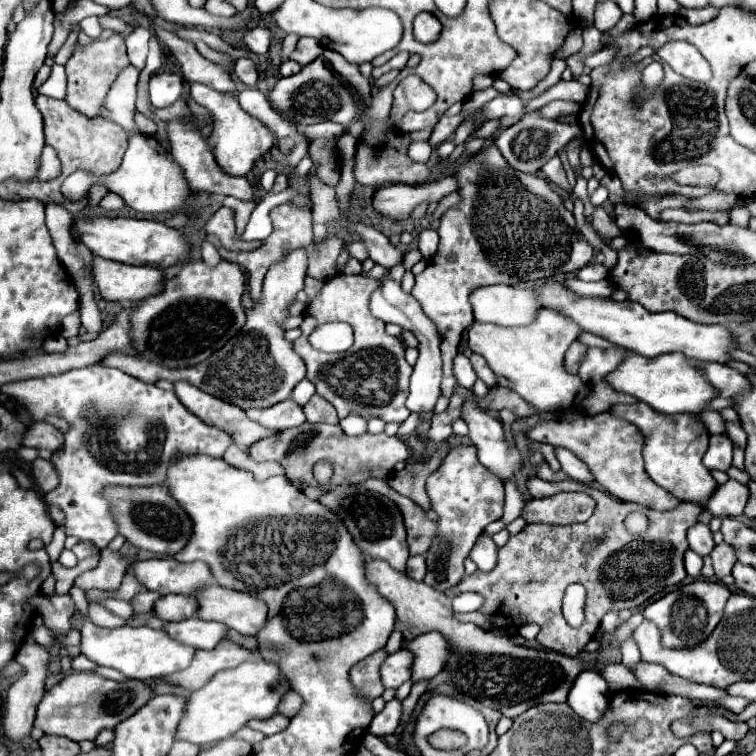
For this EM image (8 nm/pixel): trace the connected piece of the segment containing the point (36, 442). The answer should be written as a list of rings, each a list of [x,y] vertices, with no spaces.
[[[34,422],[28,426],[22,438],[22,446],[32,446],[32,448],[48,448],[48,450],[58,450],[62,446],[64,438],[58,428],[54,428],[48,422]]]

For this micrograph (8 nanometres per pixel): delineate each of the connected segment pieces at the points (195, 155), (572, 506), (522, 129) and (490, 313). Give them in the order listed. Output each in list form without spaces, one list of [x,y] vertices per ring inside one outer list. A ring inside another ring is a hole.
[[[168,122],[168,132],[170,132],[170,144],[172,144],[172,156],[174,160],[184,168],[184,174],[186,174],[186,180],[188,180],[188,186],[192,192],[210,192],[210,194],[222,194],[222,196],[234,196],[238,200],[254,200],[256,198],[256,186],[248,180],[248,178],[236,178],[236,176],[228,176],[224,174],[208,144],[206,144],[206,138],[202,138],[196,128],[188,128],[188,124],[176,124],[176,122]]]
[[[562,492],[550,498],[530,500],[524,508],[526,522],[532,524],[574,524],[584,522],[594,512],[594,500],[584,492]]]
[[[536,112],[526,114],[520,122],[504,128],[500,132],[500,136],[496,138],[496,146],[500,148],[502,156],[506,158],[506,162],[520,172],[538,172],[550,158],[554,158],[572,138],[580,136],[582,128],[574,122],[574,124],[560,124],[556,120],[546,120],[540,118]]]
[[[506,284],[480,286],[470,294],[474,320],[492,322],[498,326],[530,324],[540,310],[532,290]]]

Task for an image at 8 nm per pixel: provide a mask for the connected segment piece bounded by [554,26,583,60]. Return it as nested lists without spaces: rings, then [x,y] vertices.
[[[578,26],[578,28],[574,28],[570,34],[568,34],[568,40],[562,44],[562,48],[556,52],[556,56],[554,58],[568,58],[570,54],[576,54],[576,52],[580,52],[583,41],[582,41],[582,32],[583,29]]]

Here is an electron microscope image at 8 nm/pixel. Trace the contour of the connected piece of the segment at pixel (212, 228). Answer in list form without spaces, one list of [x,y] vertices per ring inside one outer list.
[[[218,208],[204,226],[206,234],[216,234],[224,248],[228,250],[256,250],[262,246],[262,242],[246,242],[236,236],[234,226],[234,212],[230,208]]]

